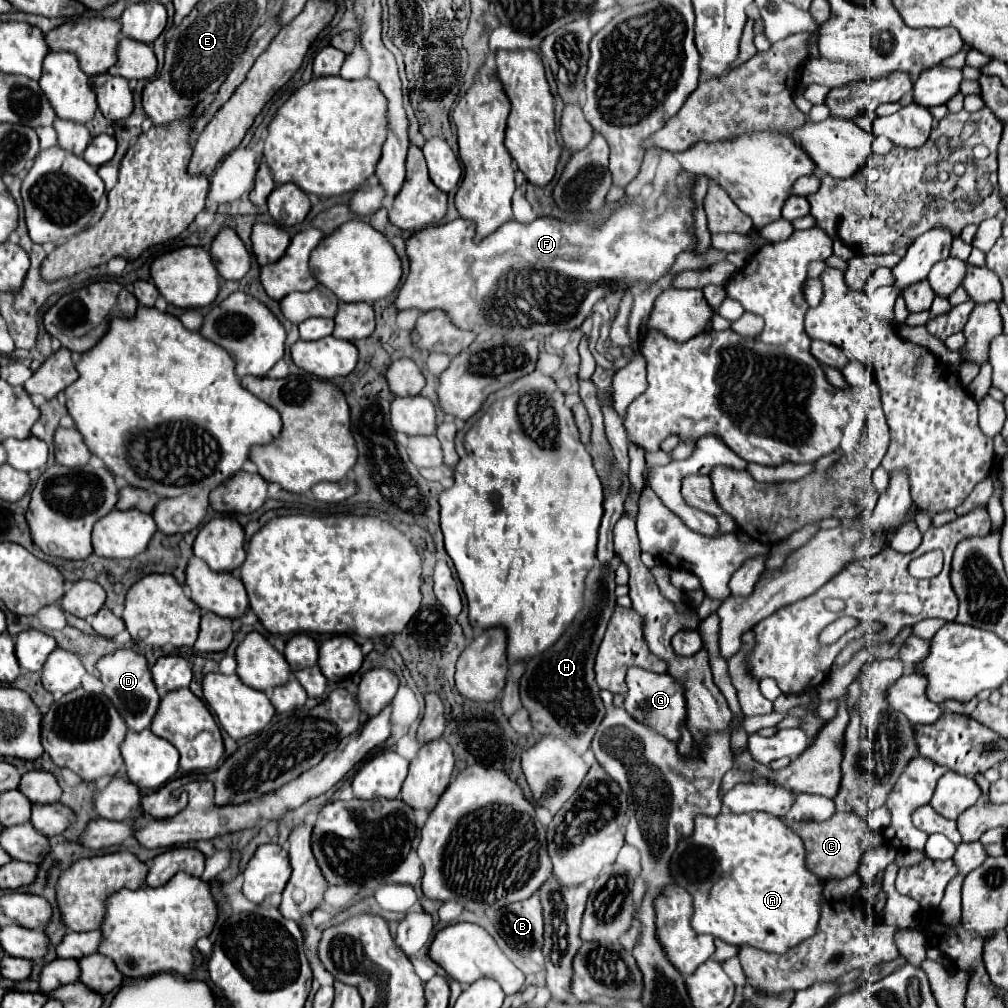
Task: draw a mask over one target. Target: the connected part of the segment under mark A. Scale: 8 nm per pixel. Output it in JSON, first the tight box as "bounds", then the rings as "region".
{"bounds":[669,805,823,953],"region":[[[725,805],[722,812],[717,817],[697,815],[693,833],[677,841],[677,849],[669,861],[671,879],[693,897],[691,927],[695,933],[707,933],[737,947],[753,945],[765,951],[785,953],[815,933],[819,903],[823,901],[823,881],[807,869],[803,841],[779,817],[761,811],[735,815]]]}

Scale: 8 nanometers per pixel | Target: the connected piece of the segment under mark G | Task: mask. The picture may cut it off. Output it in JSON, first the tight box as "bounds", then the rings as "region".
{"bounds":[625,667,687,741],"region":[[[631,667],[627,671],[627,697],[625,697],[625,711],[649,725],[651,729],[655,729],[657,733],[661,733],[663,737],[667,739],[673,739],[677,741],[679,739],[679,725],[685,721],[685,715],[687,715],[687,707],[685,707],[685,697],[683,697],[683,687],[675,681],[671,681],[671,675],[667,673],[651,673],[651,671],[645,671],[645,669],[639,669],[639,667]]]}

